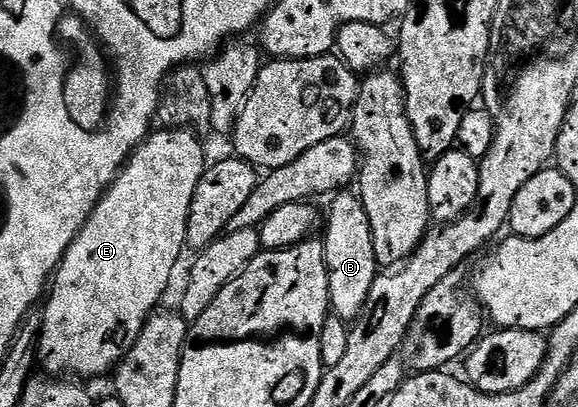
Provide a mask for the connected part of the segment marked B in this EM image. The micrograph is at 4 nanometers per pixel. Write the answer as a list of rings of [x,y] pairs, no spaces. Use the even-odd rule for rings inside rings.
[[[345,190],[335,193],[330,201],[328,216],[324,218],[326,232],[322,236],[322,246],[328,268],[331,311],[342,321],[352,322],[361,314],[380,267],[372,244],[371,221],[368,220],[361,199]]]

